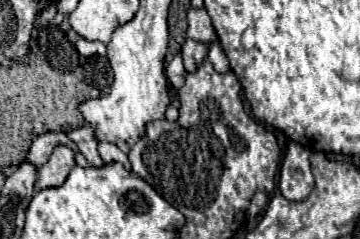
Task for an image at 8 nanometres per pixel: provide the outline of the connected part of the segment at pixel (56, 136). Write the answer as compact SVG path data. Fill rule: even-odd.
M52 131L52 133L44 133L44 135L38 135L26 155L28 161L34 161L34 165L44 165L50 157L50 153L58 147L58 145L66 145L70 147L74 153L78 153L78 145L64 133L64 131Z

